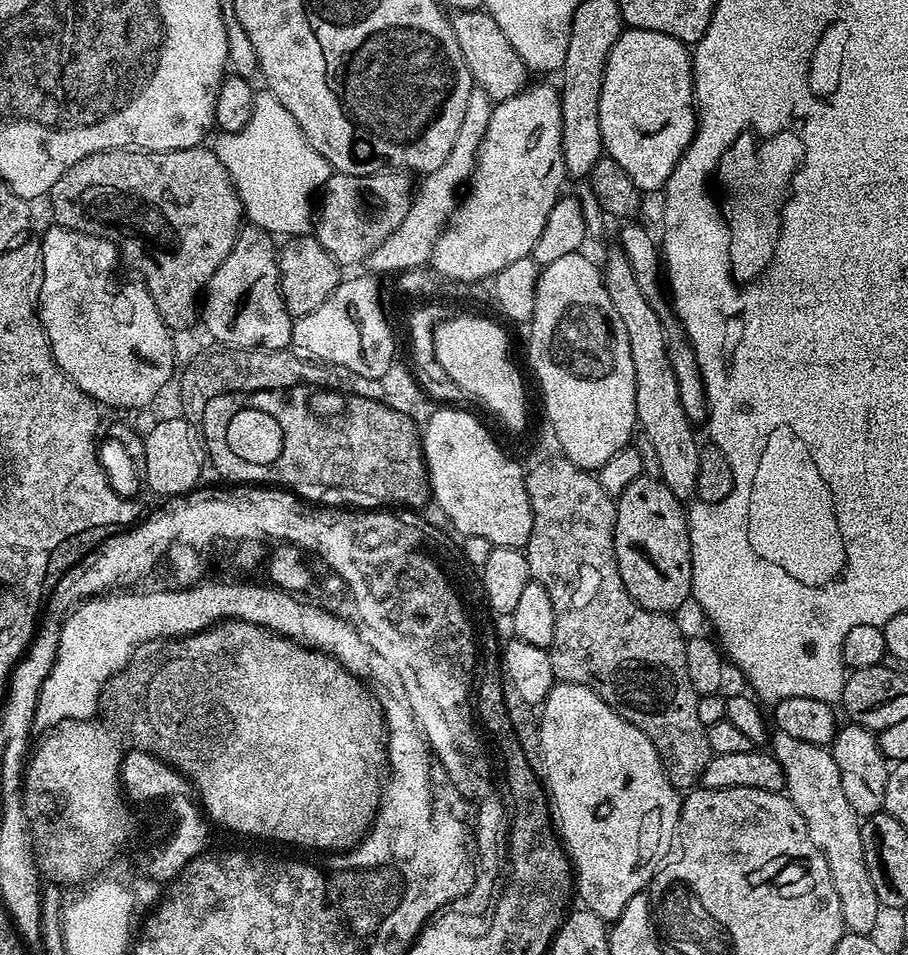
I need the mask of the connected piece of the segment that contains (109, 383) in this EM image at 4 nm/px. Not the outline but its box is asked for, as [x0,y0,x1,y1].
[38,226,176,410]

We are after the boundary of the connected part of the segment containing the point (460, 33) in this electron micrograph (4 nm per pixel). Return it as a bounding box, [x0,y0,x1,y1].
[450,10,530,102]

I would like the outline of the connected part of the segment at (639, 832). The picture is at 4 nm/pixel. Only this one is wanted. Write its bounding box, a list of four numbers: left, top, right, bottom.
[538,684,681,922]

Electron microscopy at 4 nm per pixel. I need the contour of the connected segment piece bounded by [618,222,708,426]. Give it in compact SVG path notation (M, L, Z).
M624 222L620 228L620 240L618 247L624 251L626 258L630 262L630 270L634 270L634 279L642 289L642 294L646 294L646 302L654 306L658 318L664 324L664 333L668 335L668 354L670 356L670 366L674 366L674 378L678 378L678 402L682 402L682 410L686 410L686 418L691 420L693 425L700 426L708 418L708 395L704 379L698 366L696 351L692 349L692 344L684 335L684 325L676 319L676 313L670 307L666 299L666 292L660 289L662 284L662 252L658 247L658 240L651 236L646 229L636 222Z

